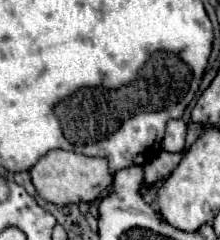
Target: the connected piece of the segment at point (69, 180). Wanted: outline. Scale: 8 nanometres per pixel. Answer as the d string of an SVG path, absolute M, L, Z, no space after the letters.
M51 150L49 154L45 154L31 168L31 180L41 198L59 206L93 202L101 196L101 192L113 186L113 174L105 158L89 158L89 156L67 152L67 150Z

